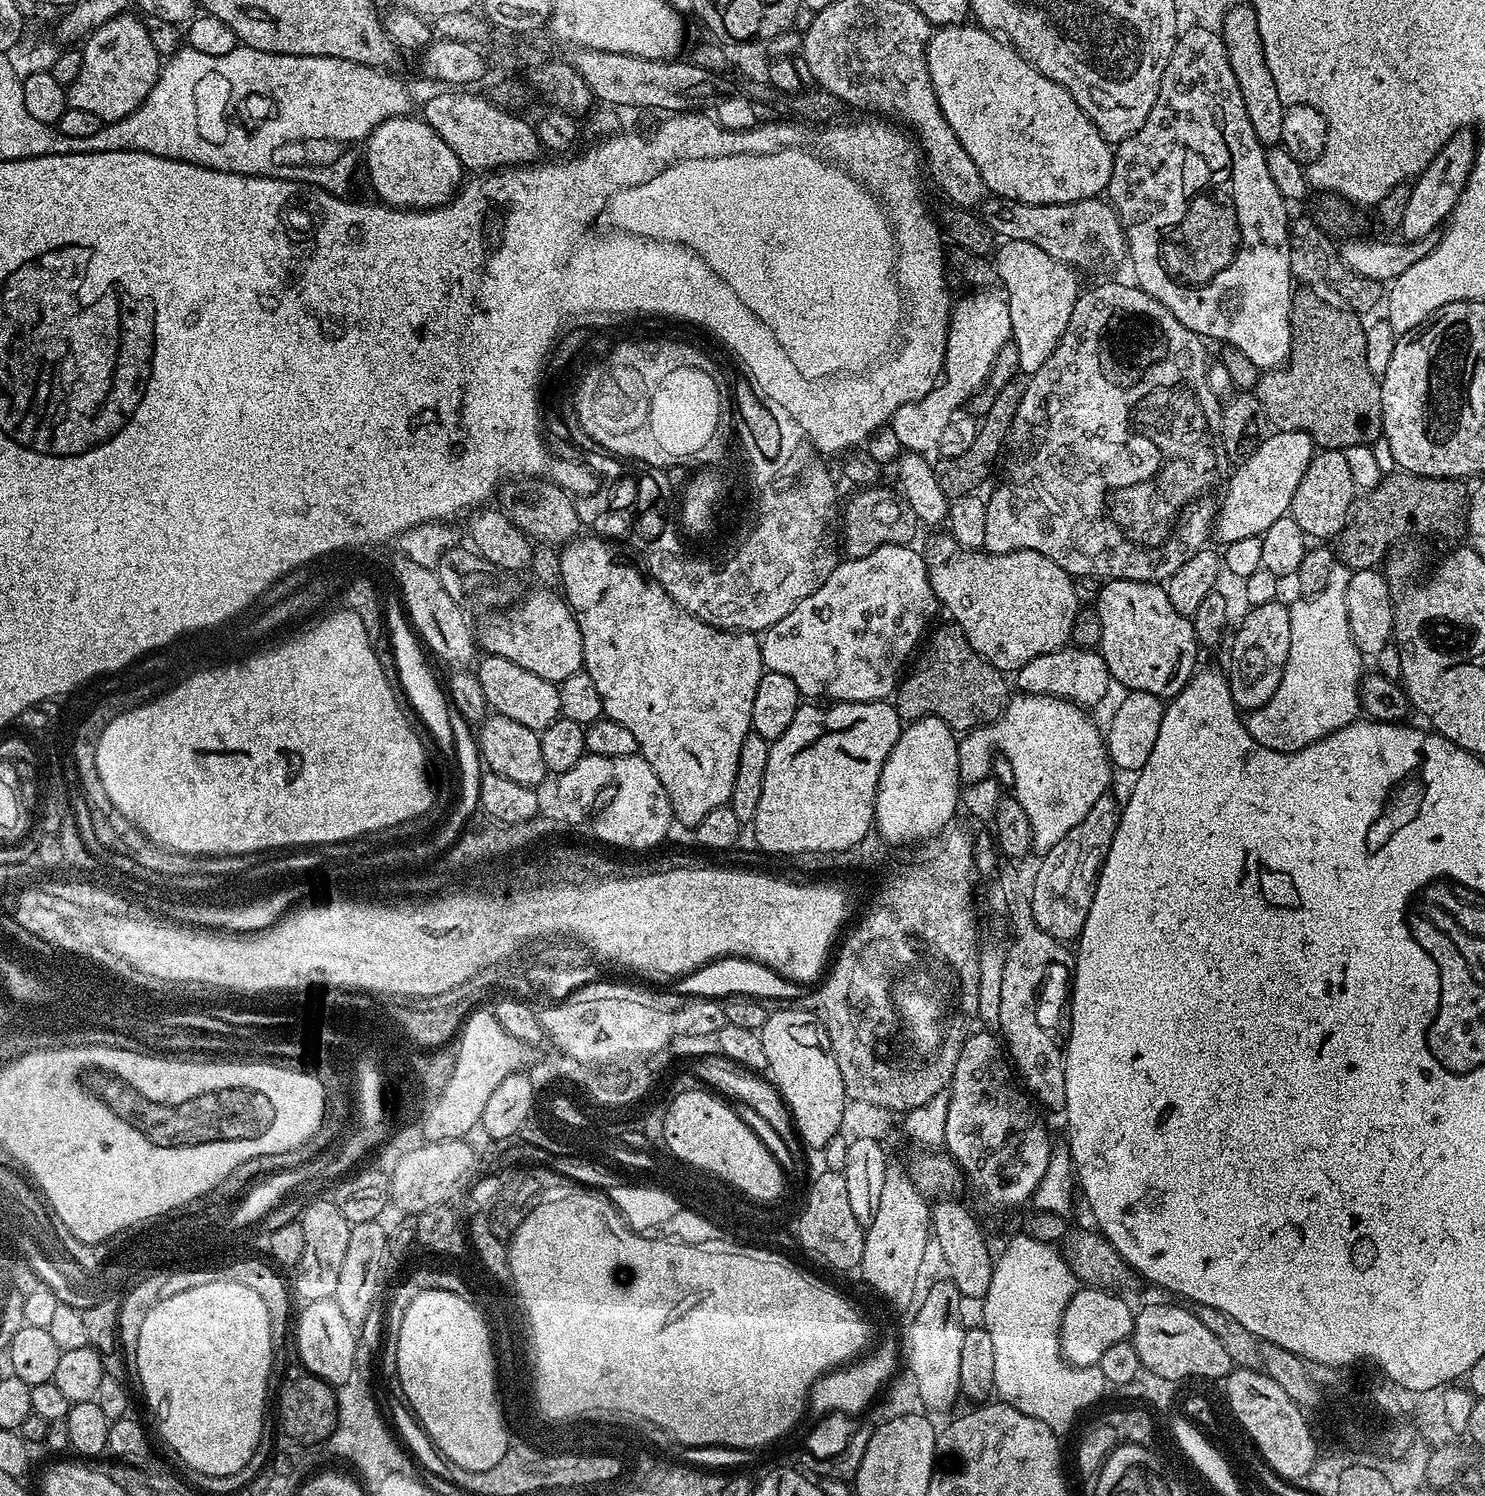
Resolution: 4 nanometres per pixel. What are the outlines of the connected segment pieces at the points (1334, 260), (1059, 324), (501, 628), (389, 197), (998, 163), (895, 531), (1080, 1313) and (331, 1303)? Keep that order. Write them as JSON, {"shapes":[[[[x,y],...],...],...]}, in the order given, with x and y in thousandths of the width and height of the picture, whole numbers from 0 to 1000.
{"shapes":[[[[877,144],[874,146],[873,145],[868,150],[869,166],[869,166],[869,182],[871,186],[875,191],[875,189],[884,199],[890,203],[892,205],[906,207],[914,210],[919,210],[925,207],[932,199],[932,191],[930,188],[927,186],[919,186],[917,184],[912,182],[910,180],[906,178],[902,174],[900,164],[897,163],[896,160],[893,158],[894,155],[886,146]]],[[[685,160],[675,161],[670,168],[669,176],[679,201],[681,227],[686,239],[685,247],[693,251],[702,246],[720,217],[723,202],[727,196],[725,182],[721,177],[707,172],[695,162]]],[[[372,394],[361,395],[364,396],[358,396],[354,401],[348,400],[347,404],[332,408],[329,411],[331,412],[322,420],[322,428],[328,438],[341,440],[346,445],[362,451],[362,453],[376,456],[393,447],[392,424],[379,398]]],[[[277,77],[263,79],[248,91],[248,118],[251,127],[256,130],[254,132],[265,139],[294,139],[310,128],[314,114],[296,90],[282,77]]],[[[655,15],[636,16],[631,18],[625,27],[625,46],[637,82],[640,82],[640,84],[646,83],[646,91],[649,91],[648,98],[652,96],[652,99],[655,99],[653,106],[657,104],[656,107],[657,110],[663,110],[663,112],[668,112],[668,118],[673,118],[673,128],[671,130],[671,131],[677,131],[681,134],[691,134],[696,136],[717,136],[718,135],[735,134],[740,132],[745,126],[749,116],[749,97],[743,93],[741,88],[738,86],[738,82],[729,75],[726,68],[723,68],[723,66],[721,66],[721,63],[716,57],[702,51],[685,32],[681,31],[671,22],[665,21]]],[[[585,325],[580,327],[567,342],[567,368],[572,374],[582,372],[598,364],[615,363],[620,350],[614,338],[603,327]]],[[[735,860],[725,860],[723,868],[718,873],[714,884],[714,905],[724,914],[740,912],[742,904],[750,897],[760,895],[762,892],[764,874],[748,863]]],[[[225,868],[210,869],[210,870],[208,870],[207,871],[205,871],[204,874],[205,874],[205,876],[203,877],[201,881],[201,888],[199,889],[199,887],[199,887],[199,889],[198,889],[198,893],[199,890],[199,898],[201,900],[201,902],[199,902],[199,905],[201,906],[201,907],[202,907],[203,912],[205,913],[205,914],[208,915],[209,918],[215,920],[216,922],[218,922],[218,923],[222,924],[223,926],[228,927],[229,925],[234,924],[234,921],[236,921],[237,917],[239,915],[239,913],[238,912],[238,904],[240,901],[239,890],[236,886],[236,885],[234,884],[232,879],[231,879],[230,876],[228,875],[228,872]]]]}

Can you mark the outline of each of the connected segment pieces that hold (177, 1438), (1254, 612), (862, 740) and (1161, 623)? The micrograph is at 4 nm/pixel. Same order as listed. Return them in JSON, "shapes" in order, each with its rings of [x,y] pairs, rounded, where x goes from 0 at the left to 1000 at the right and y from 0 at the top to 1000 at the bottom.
{"shapes":[[[[141,857],[139,860],[133,860],[131,862],[125,862],[125,864],[119,865],[116,868],[104,872],[98,878],[98,884],[96,884],[96,890],[93,892],[92,913],[90,915],[91,919],[94,919],[94,928],[105,946],[105,952],[108,954],[108,960],[119,970],[119,973],[129,981],[130,985],[144,985],[152,987],[158,985],[158,983],[163,983],[166,976],[170,974],[170,969],[172,965],[175,963],[176,955],[175,955],[175,943],[180,936],[180,922],[183,920],[183,890],[180,887],[180,879],[179,872],[176,868],[168,862],[168,860],[160,857]]],[[[858,400],[846,406],[841,406],[830,428],[830,445],[826,447],[826,451],[828,464],[833,473],[839,476],[852,471],[863,456],[863,451],[869,437],[870,419],[868,404],[862,403],[861,400]]],[[[572,468],[555,472],[558,473],[549,473],[547,471],[549,470],[539,470],[538,475],[535,477],[535,483],[532,483],[532,485],[529,485],[529,491],[519,495],[517,501],[517,509],[516,509],[516,520],[513,523],[513,533],[510,533],[510,541],[508,549],[510,566],[514,570],[526,570],[527,572],[531,572],[531,574],[535,573],[537,571],[552,571],[549,570],[568,571],[573,568],[578,563],[585,561],[590,547],[590,526],[594,517],[594,512],[597,509],[602,496],[605,496],[607,489],[606,479],[598,468],[587,468],[586,469]]],[[[747,388],[743,392],[737,402],[742,418],[739,435],[749,455],[757,461],[771,462],[775,467],[792,465],[807,447],[803,415],[788,405],[787,396],[780,390]]]]}

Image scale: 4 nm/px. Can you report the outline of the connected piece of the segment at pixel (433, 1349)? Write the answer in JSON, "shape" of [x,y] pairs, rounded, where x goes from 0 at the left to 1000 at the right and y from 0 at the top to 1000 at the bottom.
{"shape":[[[291,862],[273,873],[267,898],[267,920],[271,925],[271,935],[297,973],[303,979],[316,983],[330,983],[335,979],[342,967],[342,956],[337,943],[338,933],[335,927],[331,902],[329,883],[316,867]]]}

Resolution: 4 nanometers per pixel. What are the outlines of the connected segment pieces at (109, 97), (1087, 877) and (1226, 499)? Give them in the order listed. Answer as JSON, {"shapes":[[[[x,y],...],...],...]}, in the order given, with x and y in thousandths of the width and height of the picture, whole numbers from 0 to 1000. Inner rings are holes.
{"shapes":[[[[83,9],[74,12],[68,19],[63,19],[55,29],[55,47],[50,55],[45,57],[45,72],[58,74],[61,76],[66,76],[68,82],[75,82],[85,79],[104,60],[104,55],[106,55],[109,45],[109,39],[106,33],[104,33],[104,28],[101,28],[101,23],[98,20],[96,13],[94,10]]],[[[744,531],[739,533],[729,549],[700,574],[695,596],[695,611],[699,620],[711,628],[722,630],[727,628],[731,612],[734,610],[741,580],[749,564],[756,542],[754,535],[748,532]]],[[[859,287],[852,291],[847,301],[844,301],[844,303],[842,303],[840,307],[833,312],[835,314],[830,318],[829,316],[826,319],[819,344],[818,360],[822,360],[822,364],[826,365],[828,362],[834,362],[834,360],[849,359],[857,349],[861,349],[861,346],[868,344],[871,328],[874,328],[874,322],[877,322],[877,317],[879,317],[879,311],[883,309],[884,304],[885,295],[879,289]]]]}

